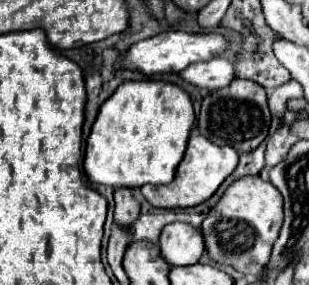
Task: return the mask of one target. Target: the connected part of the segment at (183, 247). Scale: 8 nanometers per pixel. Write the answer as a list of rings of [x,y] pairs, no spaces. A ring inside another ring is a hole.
[[[185,222],[167,224],[163,228],[159,248],[163,258],[167,258],[167,262],[173,266],[197,264],[205,250],[203,232]]]

